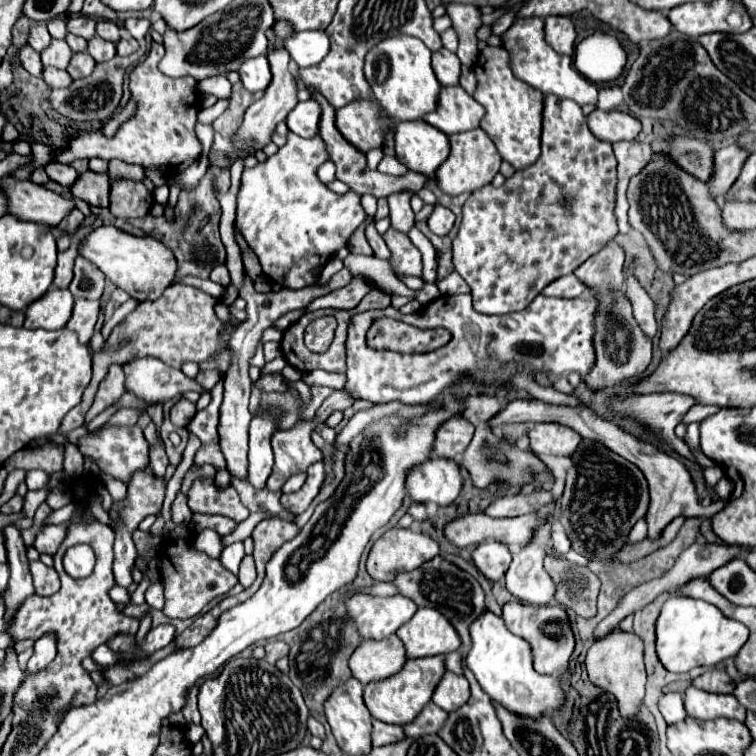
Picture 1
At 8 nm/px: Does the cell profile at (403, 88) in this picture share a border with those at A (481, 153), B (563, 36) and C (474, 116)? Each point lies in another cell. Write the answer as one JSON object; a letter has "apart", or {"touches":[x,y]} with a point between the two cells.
{"A":"apart","B":"apart","C":{"touches":[437,104]}}

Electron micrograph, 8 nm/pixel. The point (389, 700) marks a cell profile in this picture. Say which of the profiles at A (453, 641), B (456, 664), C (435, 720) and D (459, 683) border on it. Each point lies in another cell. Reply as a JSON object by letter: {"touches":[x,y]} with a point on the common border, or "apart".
{"A":{"touches":[426,656]},"B":{"touches":[444,663]},"C":{"touches":[418,714]},"D":{"touches":[437,685]}}

